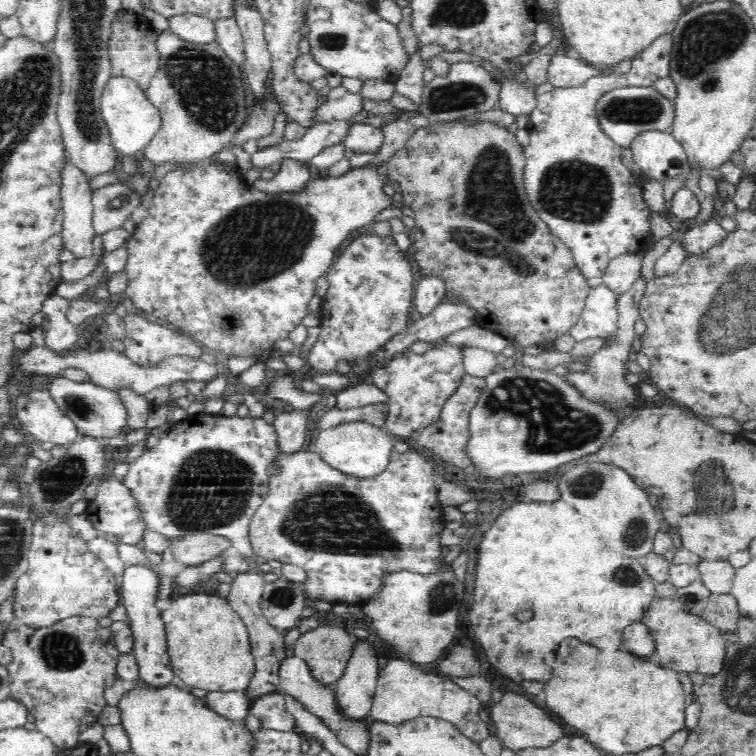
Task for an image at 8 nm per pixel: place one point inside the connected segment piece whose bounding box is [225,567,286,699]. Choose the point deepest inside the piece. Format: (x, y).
(267, 645)

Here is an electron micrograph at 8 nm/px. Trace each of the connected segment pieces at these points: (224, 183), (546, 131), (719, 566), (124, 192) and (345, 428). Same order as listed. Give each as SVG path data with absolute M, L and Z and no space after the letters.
M212 160L211 164L202 163L198 168L190 171L172 170L160 178L160 184L154 190L152 204L149 205L148 215L125 238L125 252L127 257L123 266L126 274L126 288L124 293L136 307L146 315L169 322L179 329L191 333L192 339L207 351L223 351L229 357L250 355L258 360L262 359L263 350L273 346L273 342L288 339L288 334L301 324L301 319L308 314L308 305L315 295L316 280L325 276L327 268L334 262L334 250L346 243L358 229L366 228L374 222L374 218L392 206L392 196L386 194L384 185L389 181L384 163L369 161L362 166L347 168L336 178L312 178L300 194L266 194L243 182L236 163L222 163Z
M670 31L653 38L646 48L631 58L631 68L626 74L612 74L590 78L583 86L558 88L538 96L536 108L529 114L528 145L523 148L523 191L538 220L566 245L573 266L584 279L603 277L608 261L623 252L636 252L650 237L648 223L651 209L642 195L642 181L634 177L620 158L622 147L614 144L601 130L594 114L595 98L605 90L628 86L653 87L654 82L669 75L669 62L673 36Z
M702 559L698 570L704 586L712 593L726 594L733 587L735 568L727 560Z
M118 178L116 182L93 189L91 194L91 225L95 233L118 229L132 211L142 204L142 194L128 180Z
M363 421L344 422L332 428L314 428L311 448L319 453L324 462L338 470L358 477L369 477L378 474L387 465L394 442L385 428Z

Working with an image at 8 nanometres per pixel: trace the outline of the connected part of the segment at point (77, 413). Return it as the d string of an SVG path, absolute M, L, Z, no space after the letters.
M54 377L49 380L48 391L54 399L59 412L72 421L78 437L89 436L105 440L118 436L126 430L126 413L124 407L117 400L116 393L94 382L74 382Z

